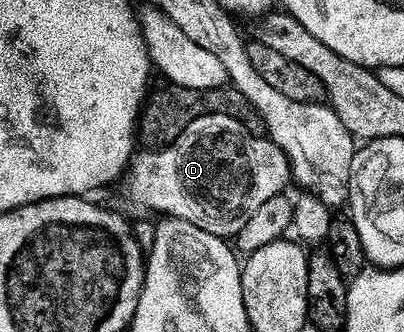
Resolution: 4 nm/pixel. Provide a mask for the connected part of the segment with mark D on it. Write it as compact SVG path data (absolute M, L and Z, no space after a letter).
M206 113L194 119L174 143L133 154L124 184L138 205L232 239L268 199L281 194L291 180L287 155L271 138L247 130L239 118Z

